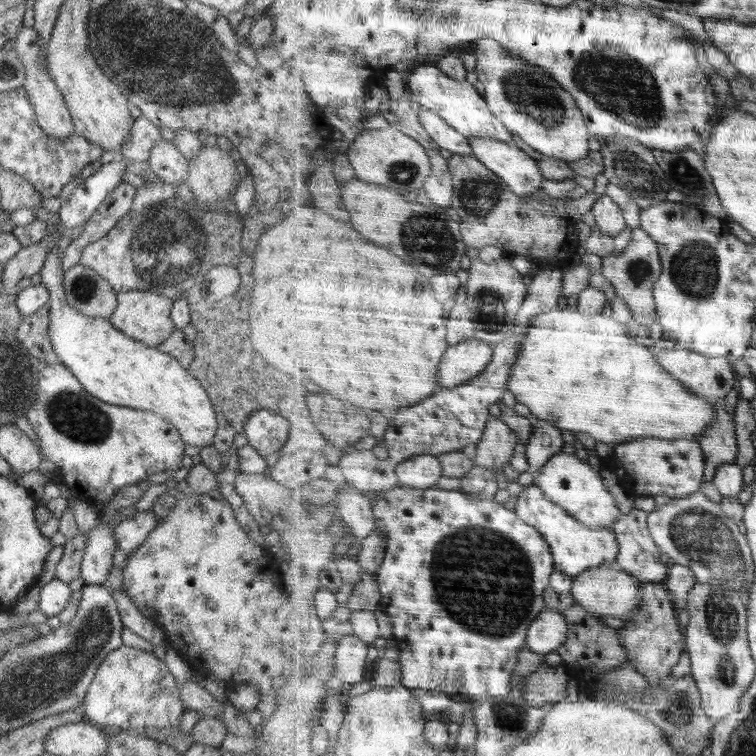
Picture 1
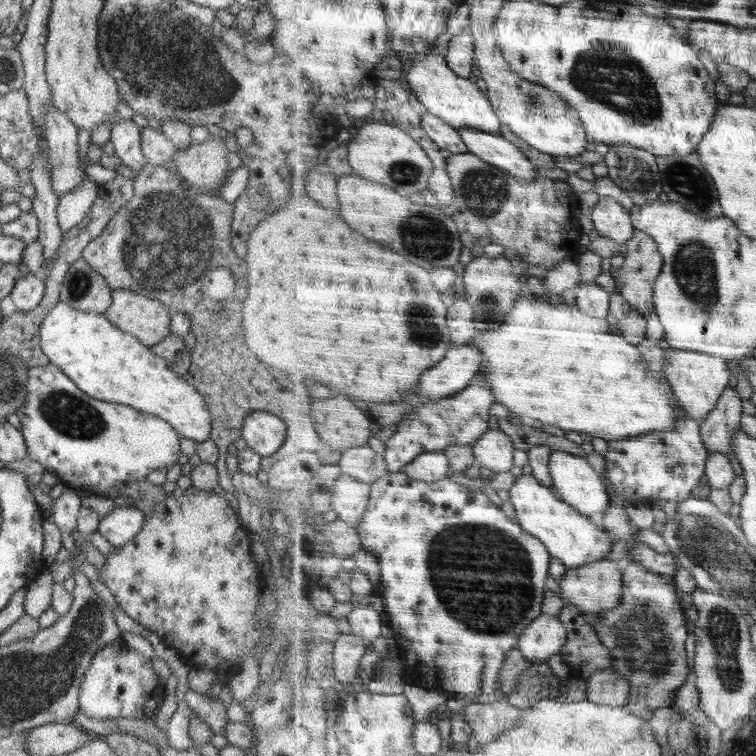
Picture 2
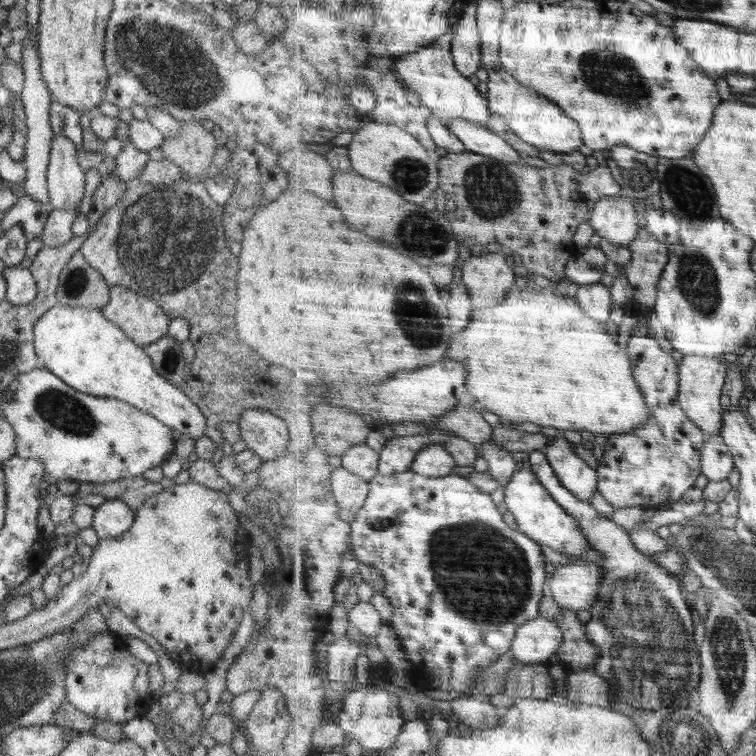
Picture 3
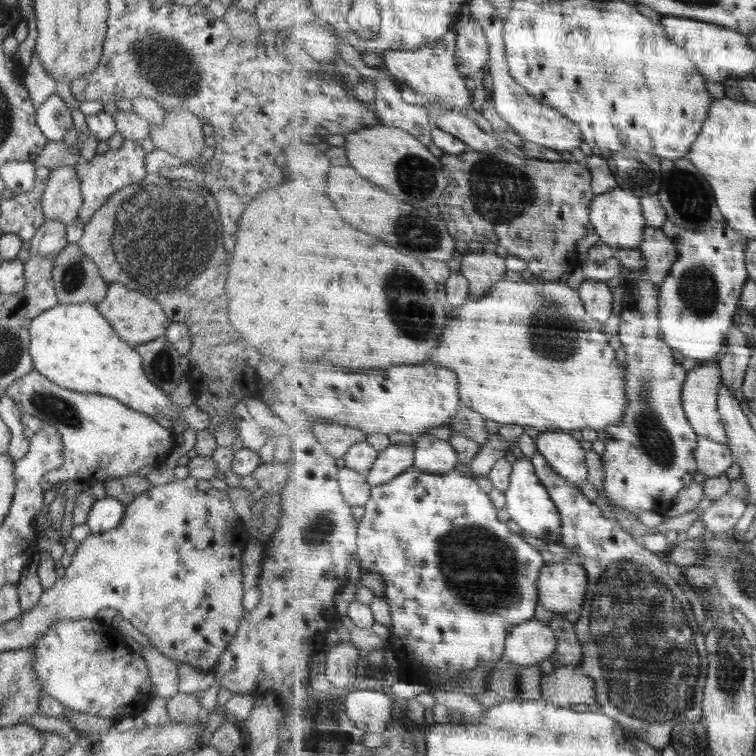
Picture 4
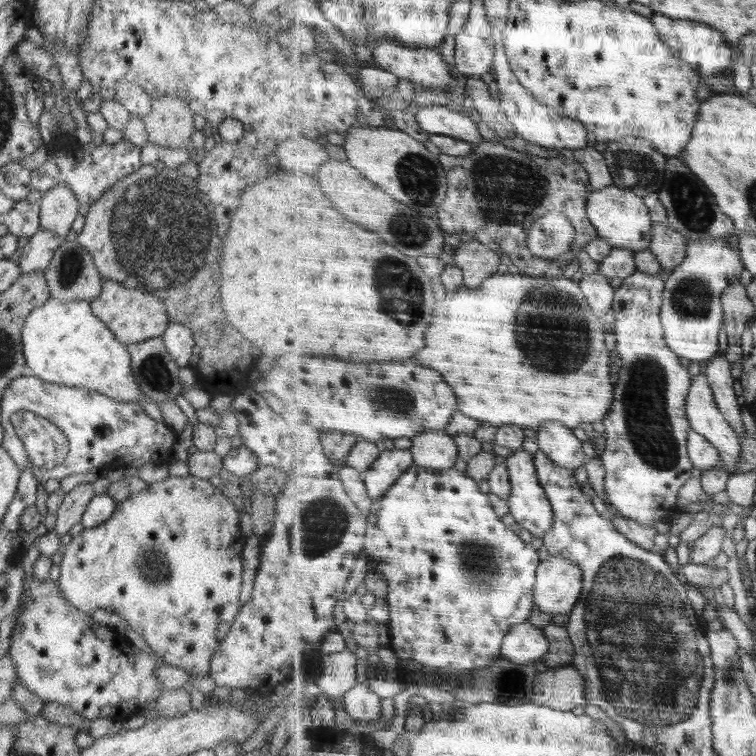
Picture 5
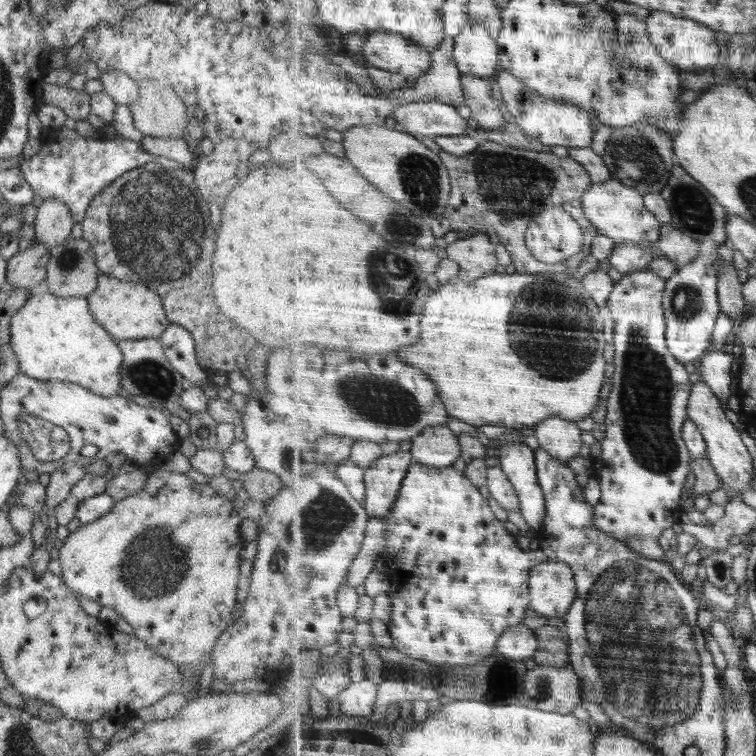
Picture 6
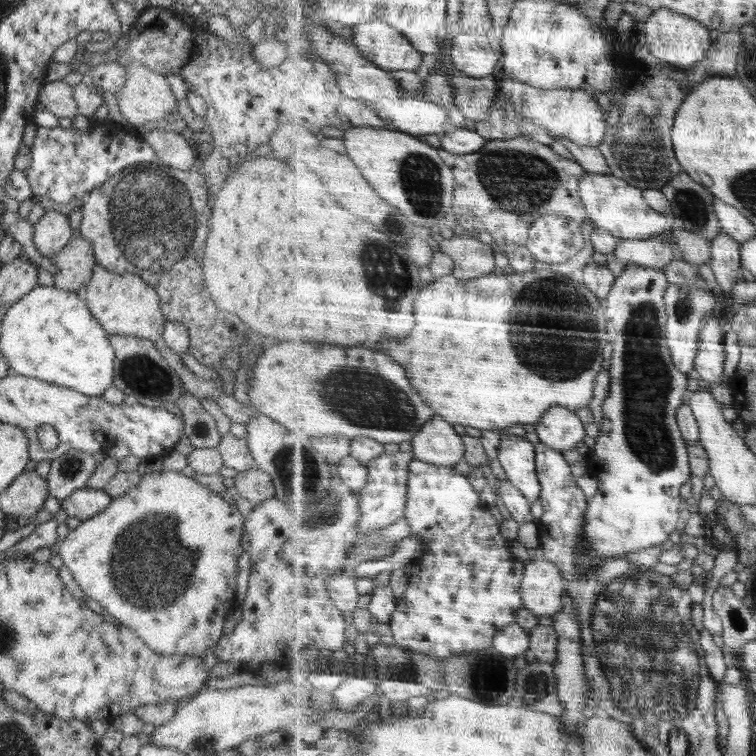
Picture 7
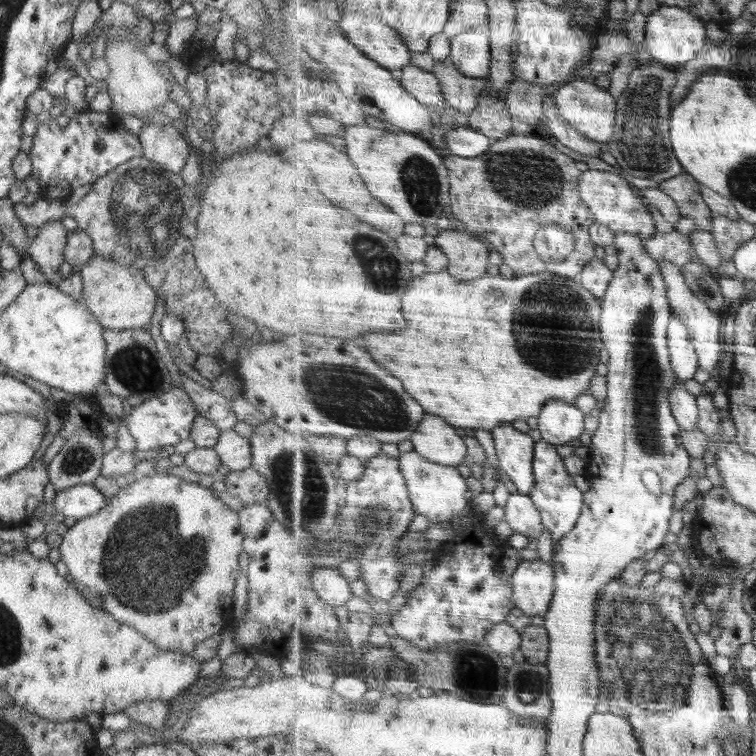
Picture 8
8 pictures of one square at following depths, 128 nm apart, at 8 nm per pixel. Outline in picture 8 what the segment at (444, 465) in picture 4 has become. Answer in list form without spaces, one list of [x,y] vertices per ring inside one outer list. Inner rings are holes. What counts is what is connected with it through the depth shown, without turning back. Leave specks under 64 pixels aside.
[[[436,413],[426,415],[411,441],[416,452],[446,466],[460,466],[470,452],[465,437],[460,436],[456,427]]]

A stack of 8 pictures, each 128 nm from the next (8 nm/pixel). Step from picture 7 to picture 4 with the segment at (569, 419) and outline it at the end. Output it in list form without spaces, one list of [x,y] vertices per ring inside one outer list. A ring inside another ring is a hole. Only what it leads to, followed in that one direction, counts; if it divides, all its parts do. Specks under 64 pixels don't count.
[[[547,431],[537,439],[542,453],[566,480],[582,487],[589,480],[588,451],[572,434],[564,431]]]

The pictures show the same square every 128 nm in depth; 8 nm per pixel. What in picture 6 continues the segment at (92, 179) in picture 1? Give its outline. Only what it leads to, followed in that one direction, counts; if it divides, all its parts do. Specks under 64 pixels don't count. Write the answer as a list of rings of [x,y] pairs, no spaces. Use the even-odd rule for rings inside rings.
[[[36,241],[30,247],[24,244],[7,264],[6,283],[9,287],[22,287],[26,290],[37,290],[43,287],[47,275],[47,262],[50,248]]]

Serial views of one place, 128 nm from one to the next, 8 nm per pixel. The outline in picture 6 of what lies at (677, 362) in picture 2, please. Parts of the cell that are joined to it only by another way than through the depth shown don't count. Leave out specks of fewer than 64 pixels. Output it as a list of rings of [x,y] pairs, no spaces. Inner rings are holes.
[[[704,380],[697,382],[694,386],[693,396],[689,403],[689,415],[708,442],[709,458],[716,467],[720,478],[724,479],[725,488],[744,493],[754,490],[752,487],[755,475],[754,460],[748,446],[742,440],[743,428]]]

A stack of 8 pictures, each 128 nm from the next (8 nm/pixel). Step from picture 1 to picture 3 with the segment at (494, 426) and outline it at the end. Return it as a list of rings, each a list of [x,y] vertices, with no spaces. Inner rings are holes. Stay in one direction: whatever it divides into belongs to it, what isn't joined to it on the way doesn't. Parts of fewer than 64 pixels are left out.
[[[488,441],[480,446],[479,454],[489,463],[489,472],[500,482],[502,487],[508,486],[513,476],[518,472],[517,460],[510,449],[498,445],[496,441]]]

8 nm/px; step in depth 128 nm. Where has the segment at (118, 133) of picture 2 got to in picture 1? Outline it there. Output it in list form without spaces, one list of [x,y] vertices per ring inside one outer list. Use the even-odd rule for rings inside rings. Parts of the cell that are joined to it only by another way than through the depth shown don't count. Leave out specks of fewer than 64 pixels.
[[[138,117],[130,128],[130,138],[120,148],[121,157],[134,161],[148,161],[152,146],[162,138],[160,127],[146,117]]]

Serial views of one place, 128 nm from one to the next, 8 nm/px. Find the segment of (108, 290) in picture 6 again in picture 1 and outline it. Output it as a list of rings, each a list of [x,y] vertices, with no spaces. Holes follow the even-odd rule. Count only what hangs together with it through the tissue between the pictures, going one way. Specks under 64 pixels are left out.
[[[120,291],[116,293],[118,304],[109,321],[120,332],[150,347],[162,344],[177,328],[172,323],[172,299],[150,291]]]

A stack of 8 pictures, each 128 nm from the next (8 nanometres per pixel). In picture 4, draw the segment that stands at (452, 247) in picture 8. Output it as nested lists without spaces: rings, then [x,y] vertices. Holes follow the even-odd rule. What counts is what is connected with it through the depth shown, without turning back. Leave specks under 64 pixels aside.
[[[485,250],[470,252],[463,256],[461,272],[469,278],[474,300],[482,300],[506,278],[506,258]]]

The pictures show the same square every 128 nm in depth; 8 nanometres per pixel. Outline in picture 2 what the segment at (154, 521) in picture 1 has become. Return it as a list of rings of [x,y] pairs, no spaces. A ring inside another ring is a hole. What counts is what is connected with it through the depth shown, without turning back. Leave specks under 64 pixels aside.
[[[116,506],[115,510],[100,518],[97,531],[114,547],[124,546],[142,530],[144,518],[145,513],[135,507]]]

